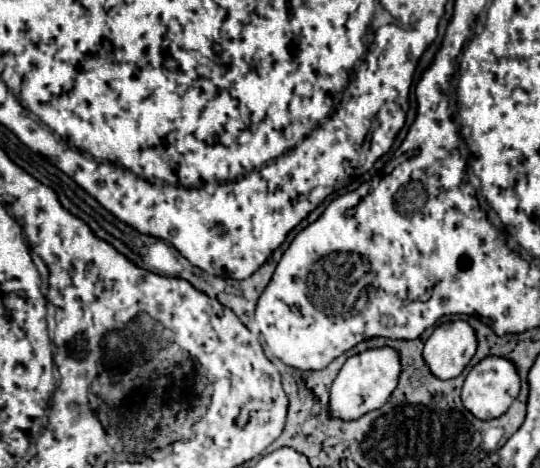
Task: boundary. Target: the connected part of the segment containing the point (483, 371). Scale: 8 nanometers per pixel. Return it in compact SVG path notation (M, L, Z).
M486 357L478 365L474 365L472 371L468 373L462 387L462 403L466 411L470 411L474 417L490 421L504 415L512 405L512 401L518 397L518 393L520 393L520 377L516 373L514 363L504 357Z

